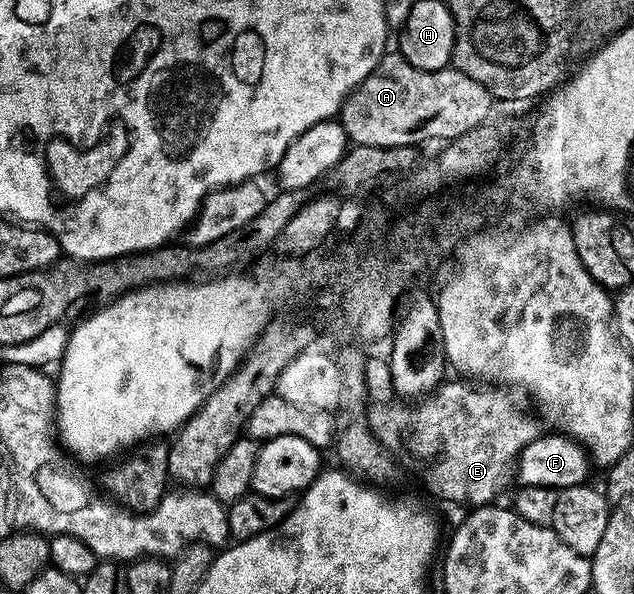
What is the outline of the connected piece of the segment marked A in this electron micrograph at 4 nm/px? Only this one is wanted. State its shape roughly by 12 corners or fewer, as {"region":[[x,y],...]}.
{"region":[[382,55],[342,103],[354,146],[449,142],[491,119],[460,69]]}

